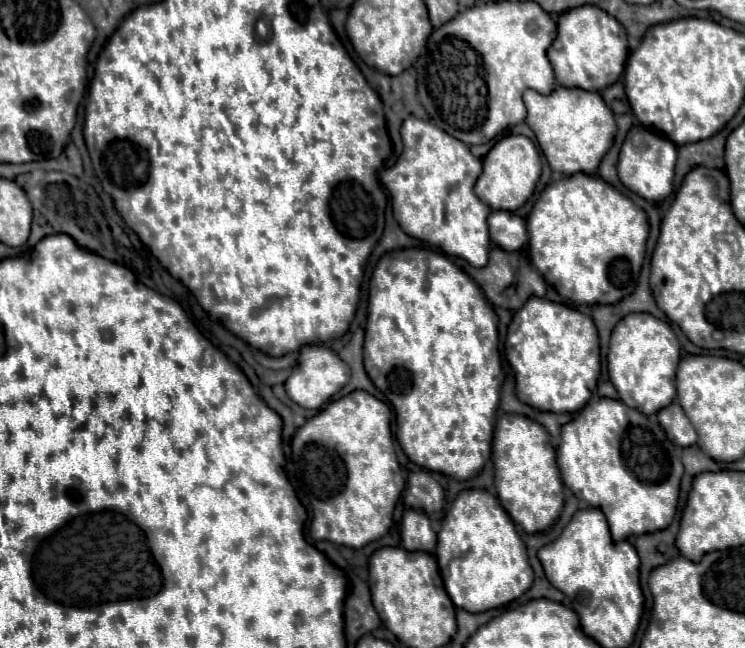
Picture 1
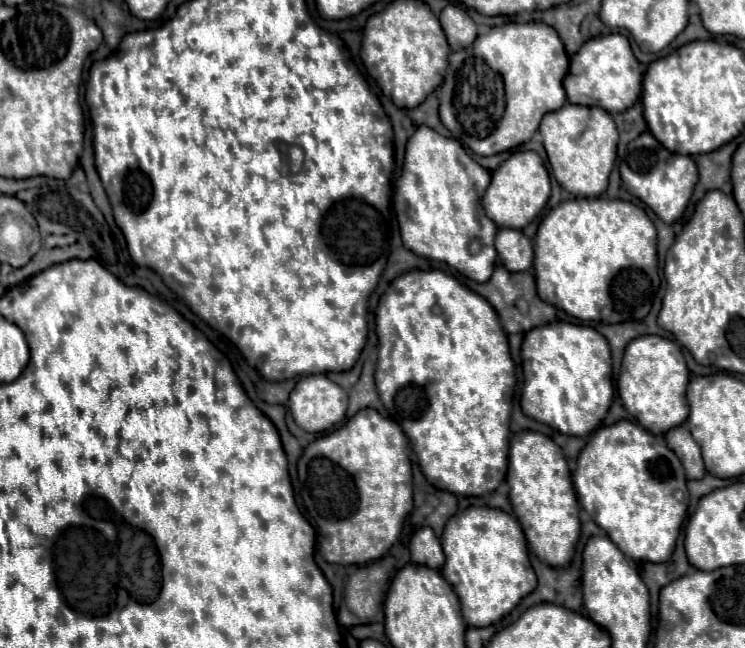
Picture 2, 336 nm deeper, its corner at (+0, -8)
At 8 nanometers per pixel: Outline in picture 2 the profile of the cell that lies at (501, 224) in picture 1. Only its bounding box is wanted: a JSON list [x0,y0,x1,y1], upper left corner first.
[496,229,534,273]

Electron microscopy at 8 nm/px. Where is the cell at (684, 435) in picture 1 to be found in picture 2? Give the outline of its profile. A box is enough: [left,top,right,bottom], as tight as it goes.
[666,425,706,479]

